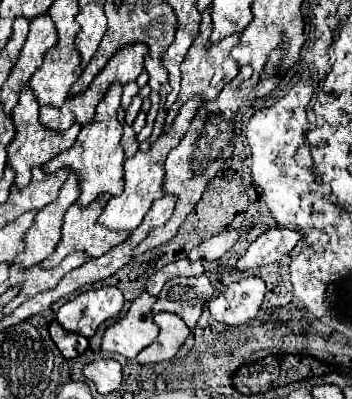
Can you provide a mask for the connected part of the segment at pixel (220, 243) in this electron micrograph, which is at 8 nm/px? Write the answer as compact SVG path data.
M226 231L220 235L214 235L212 239L204 241L198 245L202 259L206 261L216 261L218 257L222 257L226 251L230 251L230 247L238 241L238 233L236 231Z

